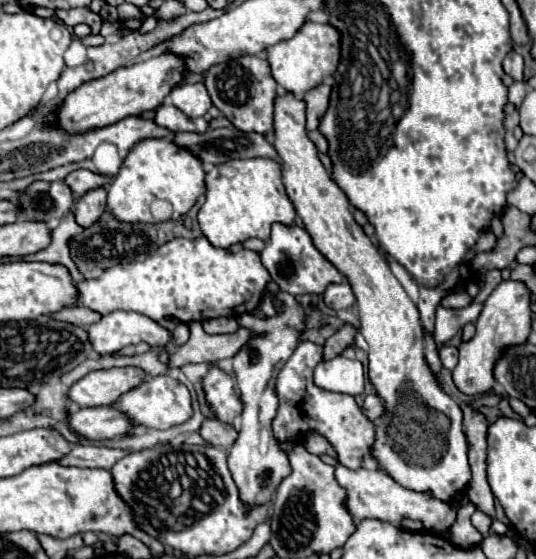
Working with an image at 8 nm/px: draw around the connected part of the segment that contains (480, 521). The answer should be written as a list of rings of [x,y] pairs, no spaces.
[[[477,510],[477,512],[471,516],[471,522],[473,522],[473,526],[475,526],[483,536],[487,536],[489,530],[491,530],[491,522],[493,522],[493,518],[491,518],[489,514]]]

